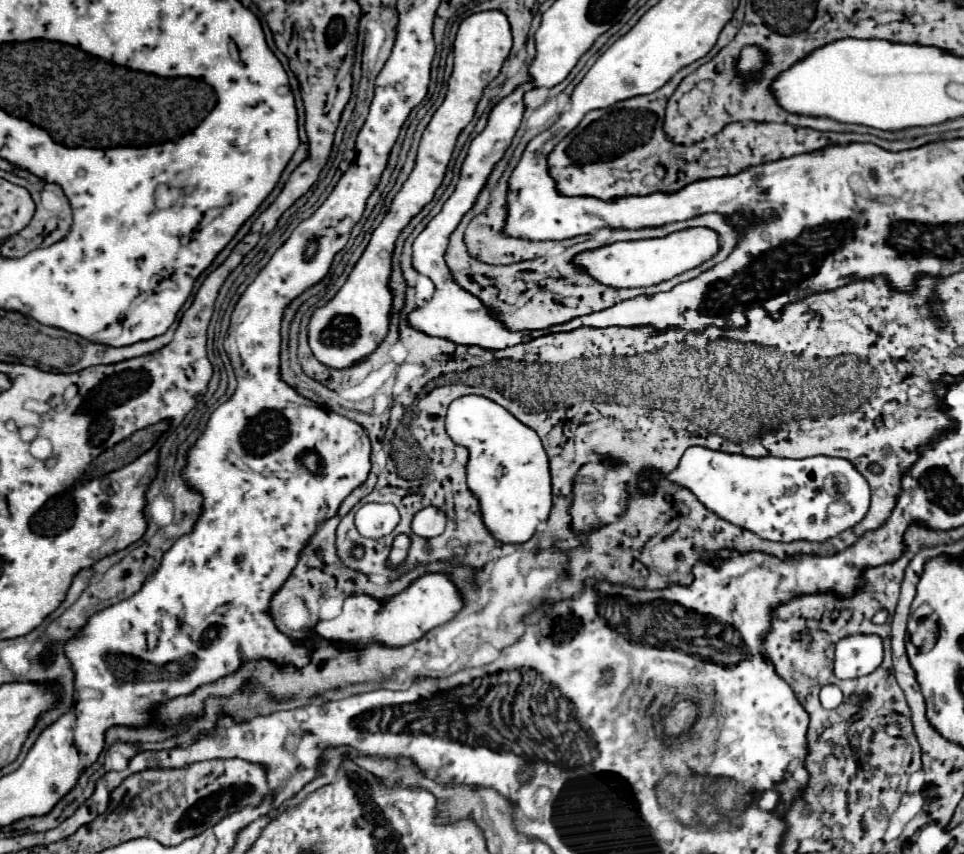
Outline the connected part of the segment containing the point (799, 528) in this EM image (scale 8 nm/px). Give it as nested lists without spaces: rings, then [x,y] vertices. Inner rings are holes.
[[[721,451],[699,455],[701,467],[707,467],[717,479],[723,479],[725,489],[717,485],[683,485],[709,511],[721,519],[743,527],[769,541],[827,541],[845,529],[855,527],[869,509],[869,483],[849,463],[837,457],[745,457]]]

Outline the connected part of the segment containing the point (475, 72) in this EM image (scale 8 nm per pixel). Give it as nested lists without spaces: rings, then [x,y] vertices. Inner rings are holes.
[[[481,11],[461,21],[453,43],[454,66],[449,77],[447,95],[443,105],[435,111],[433,119],[423,131],[415,169],[393,199],[381,225],[373,231],[367,249],[353,267],[345,285],[325,307],[317,309],[311,317],[309,347],[313,355],[327,367],[353,367],[355,363],[367,359],[387,337],[389,317],[393,309],[393,293],[389,289],[389,279],[395,241],[399,233],[409,225],[409,221],[433,199],[437,187],[443,183],[457,137],[463,131],[463,127],[473,119],[483,89],[499,75],[501,65],[510,54],[512,45],[511,27],[505,15],[501,15],[501,11]]]

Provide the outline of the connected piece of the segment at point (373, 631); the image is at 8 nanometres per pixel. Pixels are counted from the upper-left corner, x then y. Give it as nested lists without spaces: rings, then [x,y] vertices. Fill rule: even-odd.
[[[425,573],[417,577],[405,591],[387,599],[373,599],[371,595],[349,595],[343,601],[343,611],[335,619],[321,619],[313,631],[321,639],[341,639],[341,643],[385,643],[385,647],[405,647],[421,639],[437,625],[451,621],[461,609],[463,599],[457,585],[447,573]]]

